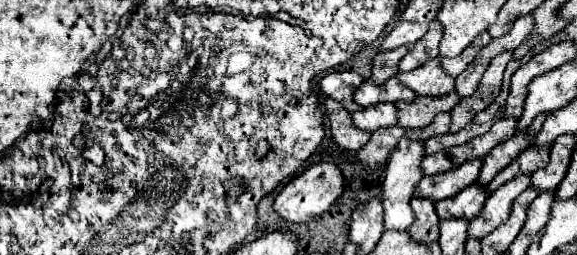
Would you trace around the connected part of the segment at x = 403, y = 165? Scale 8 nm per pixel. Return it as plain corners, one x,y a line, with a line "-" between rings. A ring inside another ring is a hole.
408,137
400,139
398,149
388,157
388,167
386,167
386,179
382,183
382,201
384,201
384,227
386,229
396,229
396,231
406,231
416,215
410,207
410,199
412,199
412,191
416,189
416,183
420,183
420,179
424,177
424,173
420,171
420,163
424,159
424,141
412,141

